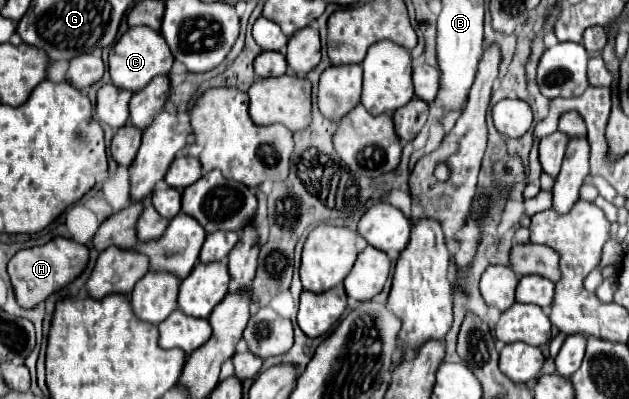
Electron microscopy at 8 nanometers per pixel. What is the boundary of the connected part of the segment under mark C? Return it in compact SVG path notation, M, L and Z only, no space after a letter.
M138 25L136 29L128 29L110 49L108 57L108 71L112 77L112 83L120 89L128 89L132 93L144 89L156 75L168 75L170 67L174 63L174 57L168 49L168 43L160 33L152 33L152 29L144 29L144 25Z

